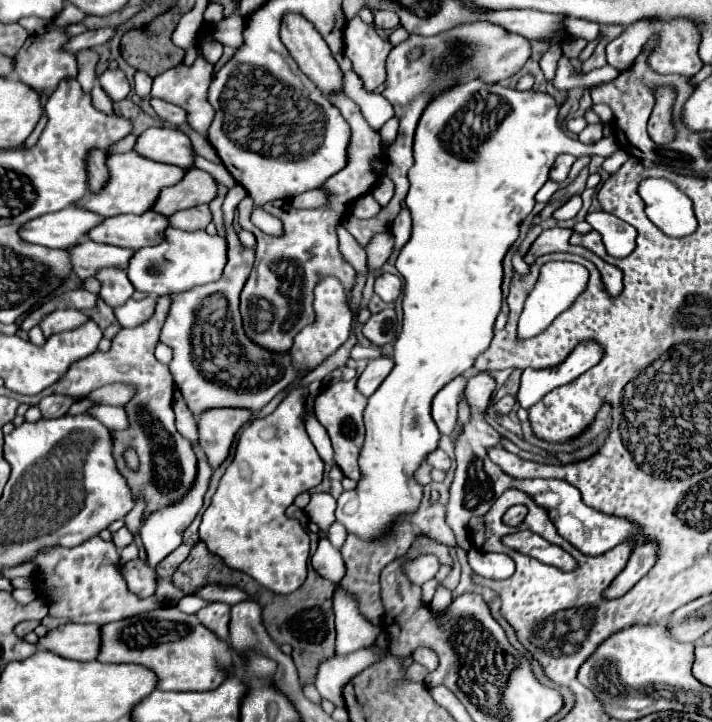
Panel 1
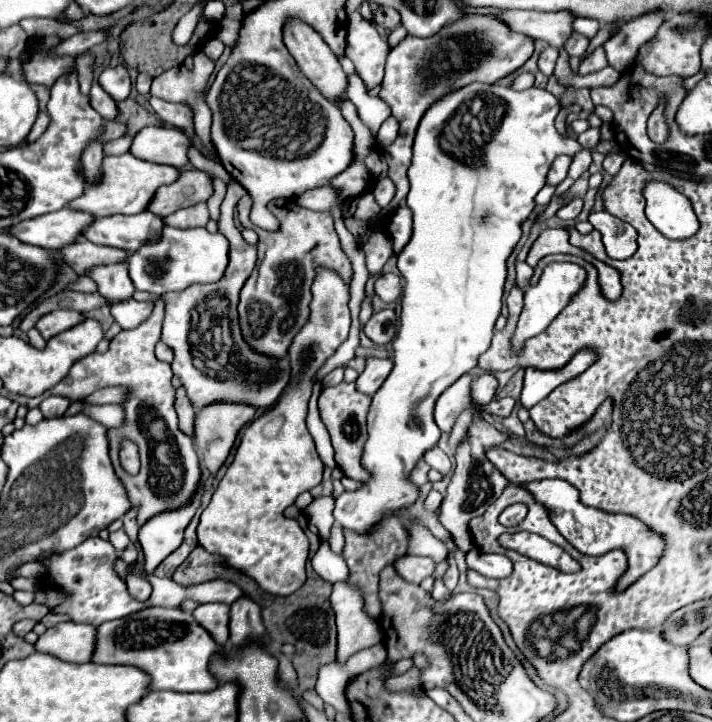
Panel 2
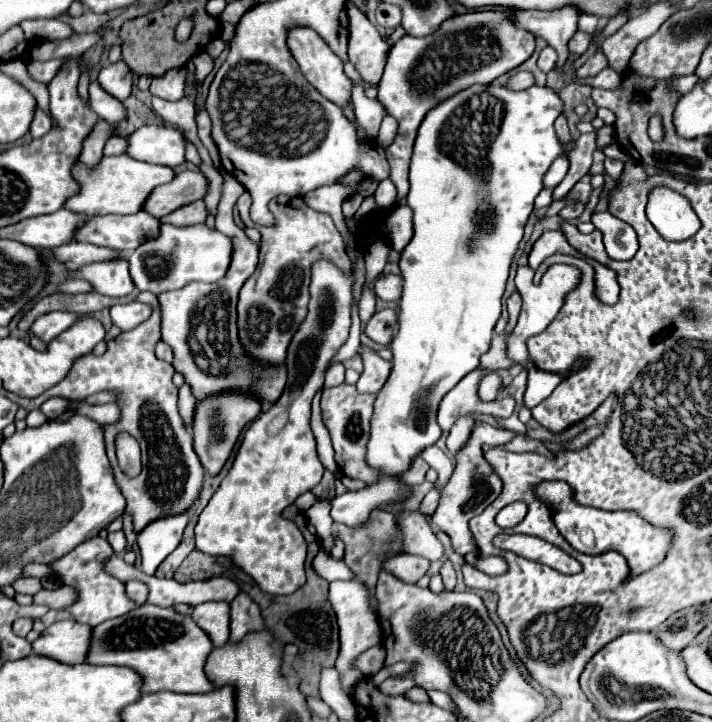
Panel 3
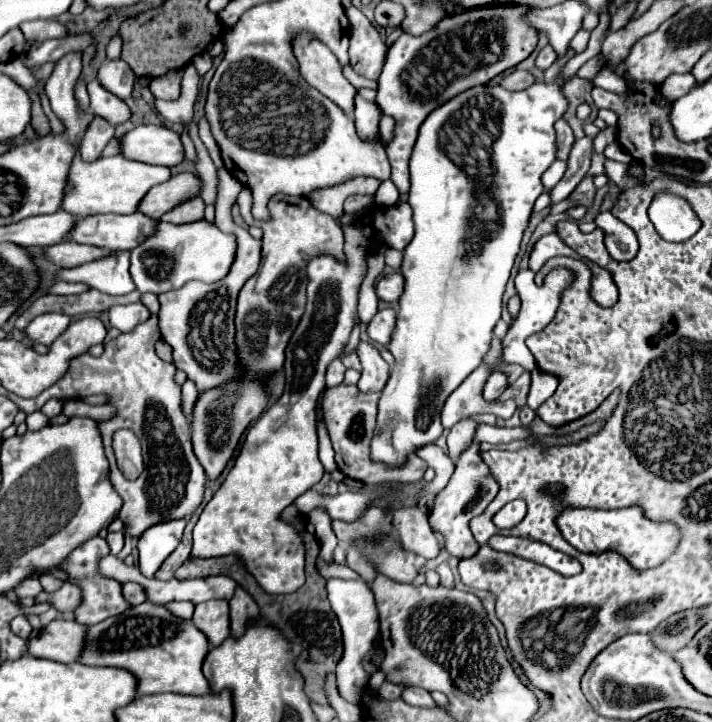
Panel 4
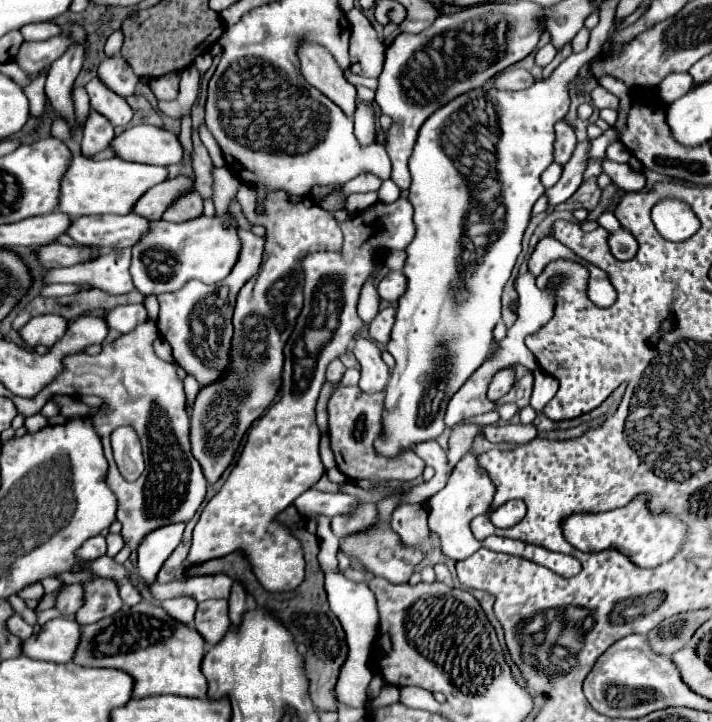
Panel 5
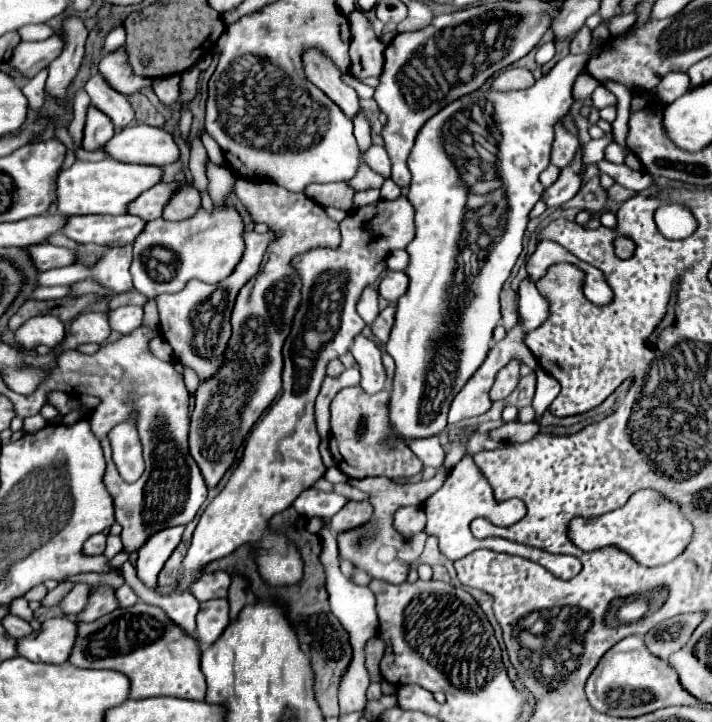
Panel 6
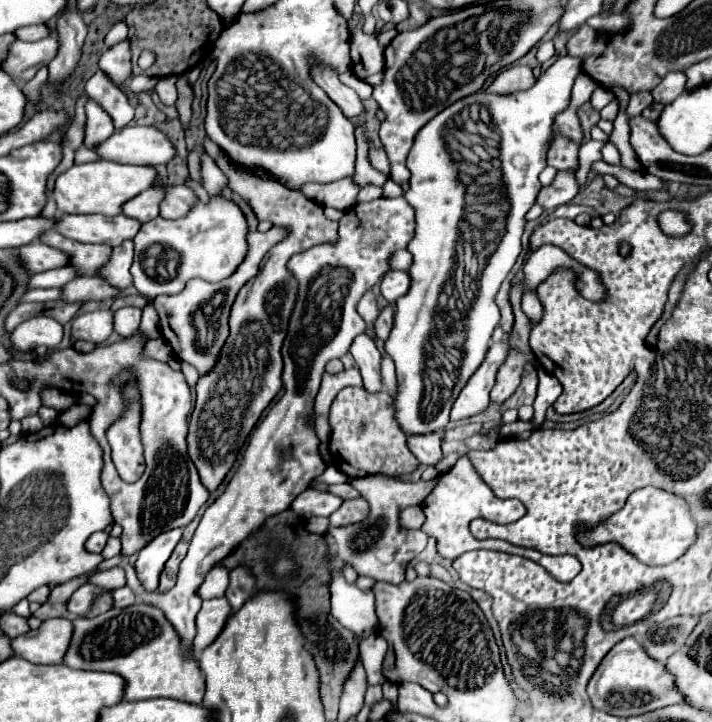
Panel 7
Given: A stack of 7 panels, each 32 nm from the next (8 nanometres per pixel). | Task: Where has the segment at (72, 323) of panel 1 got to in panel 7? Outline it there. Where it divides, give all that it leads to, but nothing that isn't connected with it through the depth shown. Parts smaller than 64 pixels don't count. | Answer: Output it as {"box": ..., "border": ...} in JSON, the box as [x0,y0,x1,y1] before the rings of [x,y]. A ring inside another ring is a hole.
{"box":[10,316,62,352],"border":[[[44,316],[30,318],[22,322],[14,332],[10,332],[10,348],[14,352],[34,352],[38,346],[46,346],[48,350],[58,348],[62,340],[62,326]]]}

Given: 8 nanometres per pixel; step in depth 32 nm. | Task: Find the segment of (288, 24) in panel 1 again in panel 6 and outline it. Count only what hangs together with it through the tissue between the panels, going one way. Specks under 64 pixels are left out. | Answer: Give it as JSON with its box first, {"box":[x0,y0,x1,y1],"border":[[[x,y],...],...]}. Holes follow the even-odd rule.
{"box":[304,50,360,118],"border":[[[308,50],[304,54],[304,68],[306,68],[306,76],[312,84],[316,84],[320,90],[324,90],[324,94],[334,104],[338,104],[340,110],[348,118],[356,118],[356,114],[360,112],[358,94],[354,92],[354,88],[350,88],[348,84],[342,82],[340,70],[326,56],[322,56],[316,50]]]}

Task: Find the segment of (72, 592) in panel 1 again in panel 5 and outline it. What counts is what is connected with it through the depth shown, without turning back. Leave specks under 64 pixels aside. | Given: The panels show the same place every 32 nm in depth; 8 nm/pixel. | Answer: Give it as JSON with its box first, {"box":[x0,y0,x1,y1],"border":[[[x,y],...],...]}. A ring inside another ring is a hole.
{"box":[76,536,122,624],"border":[[[92,536],[88,538],[86,544],[82,544],[82,548],[78,550],[78,558],[80,560],[92,560],[106,554],[106,538],[104,536]],[[96,578],[96,582],[86,584],[86,602],[76,612],[78,624],[92,624],[112,612],[122,608],[122,600],[118,596],[118,586],[112,580]]]}

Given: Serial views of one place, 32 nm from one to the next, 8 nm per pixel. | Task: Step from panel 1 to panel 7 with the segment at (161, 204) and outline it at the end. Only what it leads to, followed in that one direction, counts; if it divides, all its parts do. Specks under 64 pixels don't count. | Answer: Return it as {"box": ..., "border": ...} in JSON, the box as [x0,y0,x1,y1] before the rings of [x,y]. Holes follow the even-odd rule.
{"box":[122,186,162,224],"border":[[[160,186],[148,188],[140,192],[134,200],[124,202],[122,214],[128,218],[136,218],[140,224],[146,224],[148,220],[154,220],[158,216],[158,204],[162,200],[162,190]]]}

